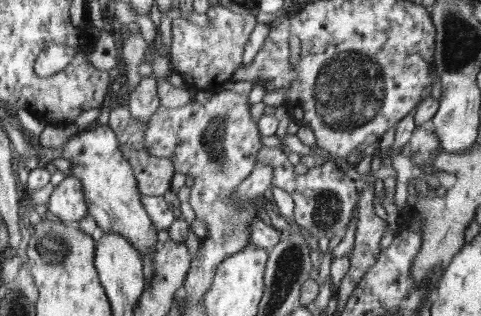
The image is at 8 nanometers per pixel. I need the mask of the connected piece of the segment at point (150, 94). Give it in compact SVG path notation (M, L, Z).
M154 72L150 76L143 76L136 89L126 97L125 105L140 122L148 120L160 106L157 82Z

